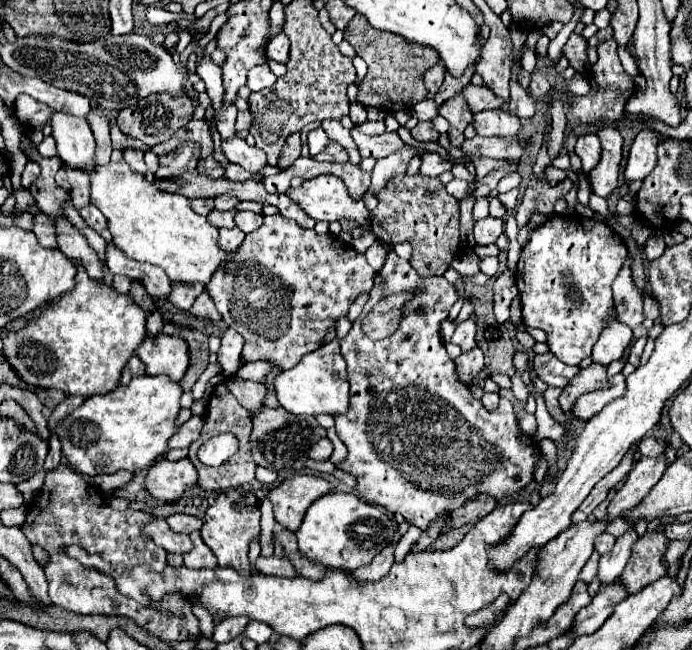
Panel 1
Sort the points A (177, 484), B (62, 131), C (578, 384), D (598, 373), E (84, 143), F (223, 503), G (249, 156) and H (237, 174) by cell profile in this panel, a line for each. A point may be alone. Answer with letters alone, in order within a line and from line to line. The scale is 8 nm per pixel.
A
B E
C D
F
G
H

